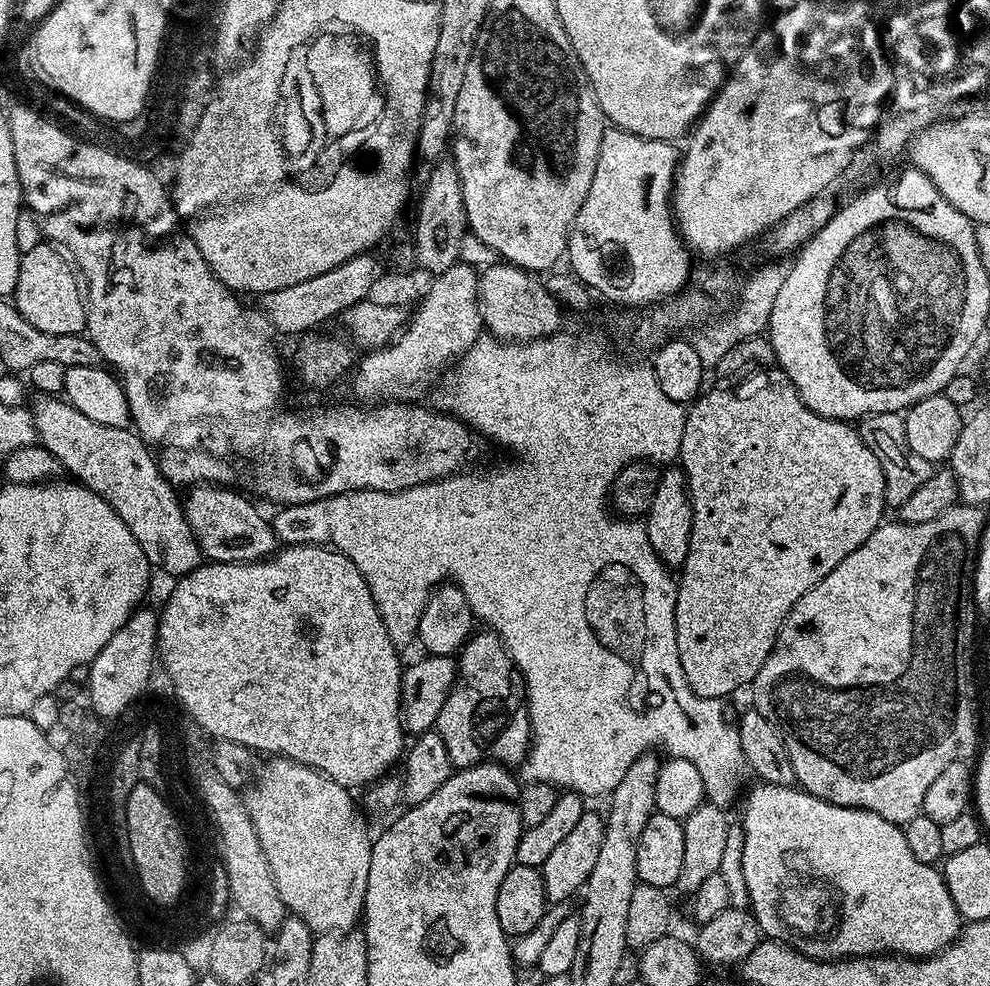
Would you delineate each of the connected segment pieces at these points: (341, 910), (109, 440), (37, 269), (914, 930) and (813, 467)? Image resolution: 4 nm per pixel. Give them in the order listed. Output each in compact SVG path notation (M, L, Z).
M276 756L264 769L261 770L260 776L254 779L254 791L249 796L249 808L251 817L254 818L254 830L258 834L258 842L262 842L262 850L266 854L266 862L270 862L272 877L276 883L278 894L282 902L287 906L289 913L298 918L302 918L312 928L316 934L343 934L357 927L364 911L364 895L366 886L370 878L370 854L372 853L373 837L368 836L368 828L364 825L364 820L360 817L360 812L356 809L356 804L352 801L353 793L344 788L338 782L334 782L329 776L323 776L315 768L300 764L297 760L290 760L287 756Z
M37 395L35 399L30 411L39 444L58 458L61 469L69 472L73 481L98 494L116 511L138 546L142 546L149 565L169 572L172 578L200 567L202 553L190 530L181 497L176 497L177 489L161 474L157 457L148 453L149 445L131 427L102 426L102 422L86 418L60 396Z
M41 242L34 250L26 250L21 255L14 305L26 322L45 334L78 336L88 322L86 296L77 269L61 249L48 242Z
M763 782L755 785L757 788L745 795L744 800L744 845L740 848L740 876L744 879L744 888L748 891L747 903L755 916L761 933L767 939L791 944L798 952L810 956L814 960L831 962L846 960L857 956L879 956L881 954L895 954L905 958L927 958L935 956L948 947L962 931L962 917L957 912L954 902L950 898L950 890L946 890L944 873L939 867L918 862L904 837L903 827L894 822L886 822L873 812L864 808L843 808L840 804L831 804L818 797L810 795L799 787L779 788L773 784Z
M756 370L747 378L741 379L736 386L733 392L723 392L720 388L713 392L705 391L691 401L678 457L679 467L684 469L684 477L688 480L688 496L692 500L690 550L686 554L686 562L679 569L676 586L678 658L682 662L682 674L686 674L690 690L694 690L694 694L701 698L711 700L725 698L731 692L738 691L743 684L744 687L751 685L758 670L762 670L762 662L766 662L772 652L782 622L790 610L794 610L798 598L802 598L806 590L818 586L818 582L822 582L822 578L826 578L826 574L830 574L830 570L834 570L834 566L838 566L846 554L854 554L854 550L858 550L858 546L862 546L862 542L866 542L866 538L870 538L870 534L874 534L874 530L880 527L886 511L882 466L878 466L878 458L874 458L870 446L862 442L859 431L851 423L814 414L814 410L810 410L802 398L798 398L794 386L784 379L783 372L779 370Z

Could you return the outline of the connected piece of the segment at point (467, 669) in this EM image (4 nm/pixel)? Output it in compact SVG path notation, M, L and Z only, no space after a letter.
M480 631L469 636L468 643L458 653L456 687L450 698L446 698L446 706L442 706L434 729L442 742L446 742L446 754L450 754L456 770L487 763L523 765L532 742L527 699L520 697L519 700L512 689L512 657L495 632Z

